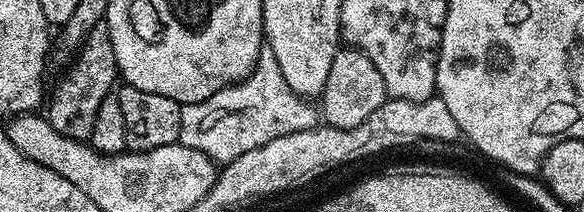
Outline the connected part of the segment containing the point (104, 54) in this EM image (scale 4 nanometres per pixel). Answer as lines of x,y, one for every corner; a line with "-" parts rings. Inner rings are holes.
100,22
96,25
71,61
73,62
67,77
56,86
52,96
50,93
45,117
55,130
66,138
87,142
93,134
93,126
97,122
97,112
101,110
101,102
105,102
105,98
112,95
119,76
119,67
113,54
113,42
109,38
106,23

